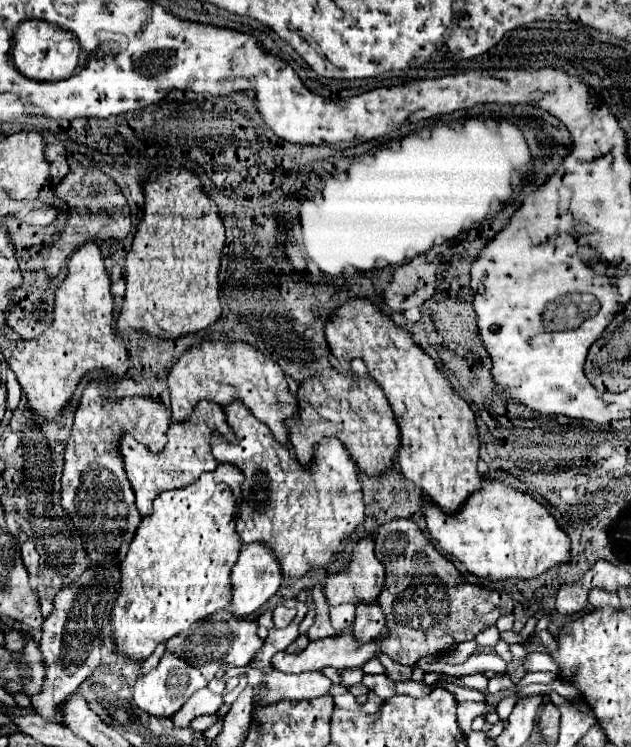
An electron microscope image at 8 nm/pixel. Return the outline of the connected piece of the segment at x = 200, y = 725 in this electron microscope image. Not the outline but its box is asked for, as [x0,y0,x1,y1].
[190,715,219,730]

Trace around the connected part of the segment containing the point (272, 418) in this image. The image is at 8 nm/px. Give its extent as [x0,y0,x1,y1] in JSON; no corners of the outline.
[167,340,297,444]

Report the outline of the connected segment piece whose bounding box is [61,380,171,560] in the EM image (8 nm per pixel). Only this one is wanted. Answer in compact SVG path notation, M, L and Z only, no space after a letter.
M91 380L83 390L81 402L75 410L75 422L65 448L65 466L61 476L61 506L73 518L75 528L83 536L85 548L95 560L101 554L123 554L133 538L141 514L135 508L135 496L123 470L117 444L121 432L133 434L151 452L163 450L165 432L171 424L171 414L163 402L147 396L129 396L121 400L105 398L99 382Z

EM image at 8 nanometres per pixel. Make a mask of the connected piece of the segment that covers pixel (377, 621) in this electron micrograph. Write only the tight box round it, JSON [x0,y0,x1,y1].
[353,600,385,642]

